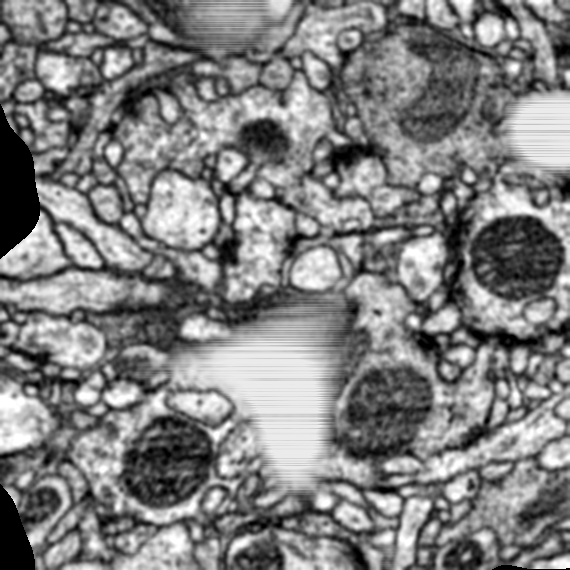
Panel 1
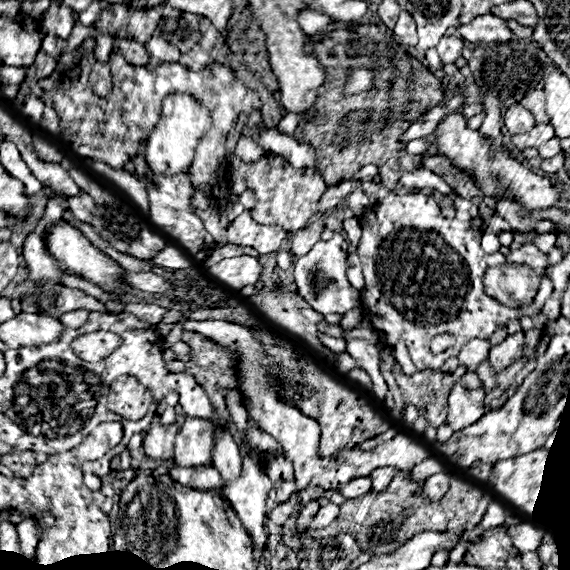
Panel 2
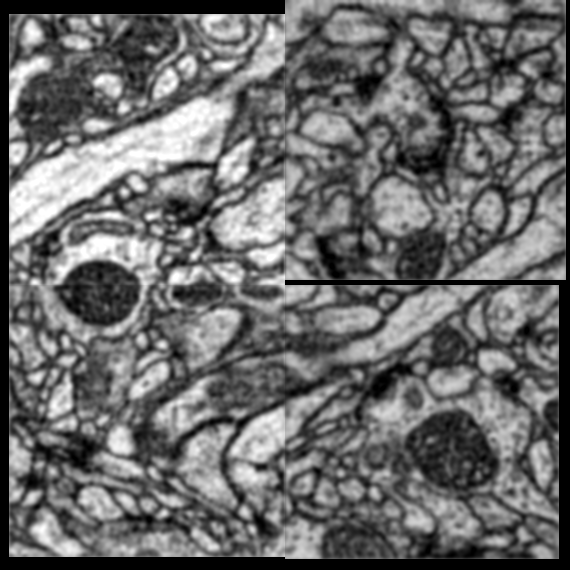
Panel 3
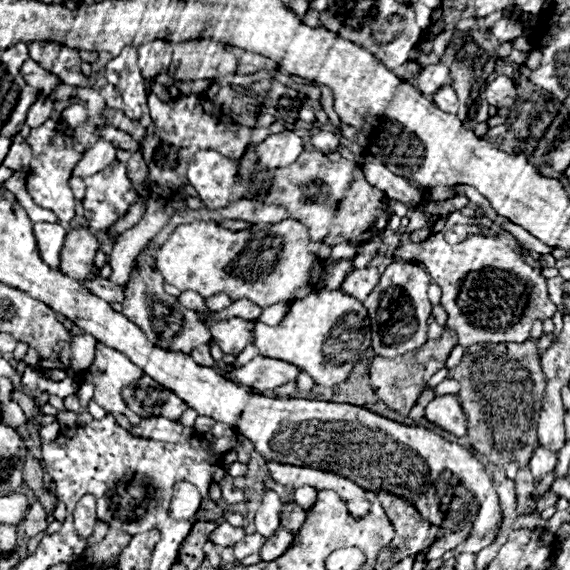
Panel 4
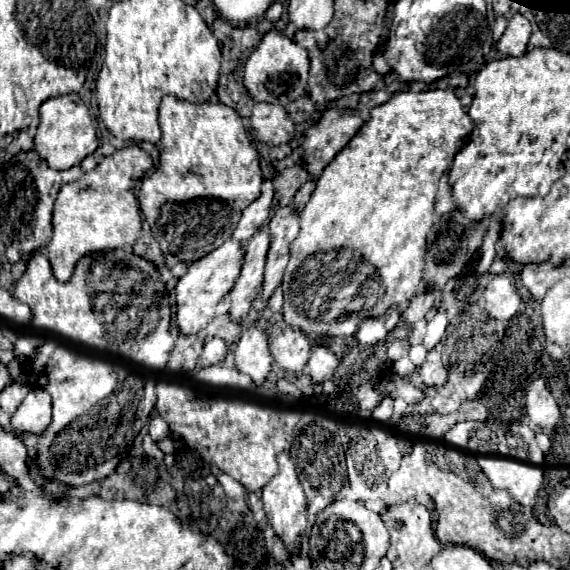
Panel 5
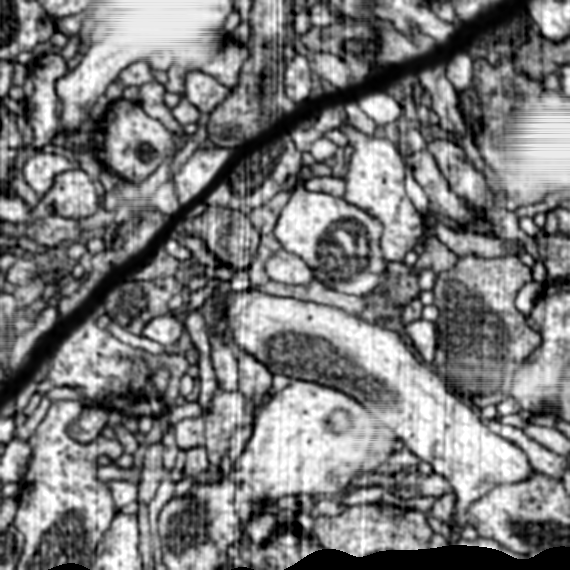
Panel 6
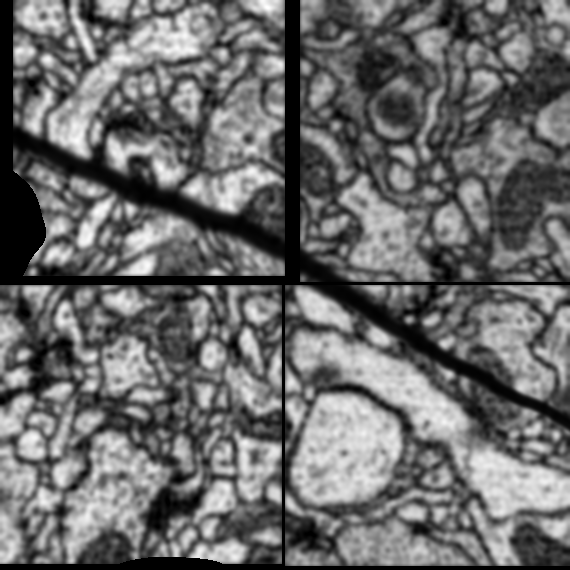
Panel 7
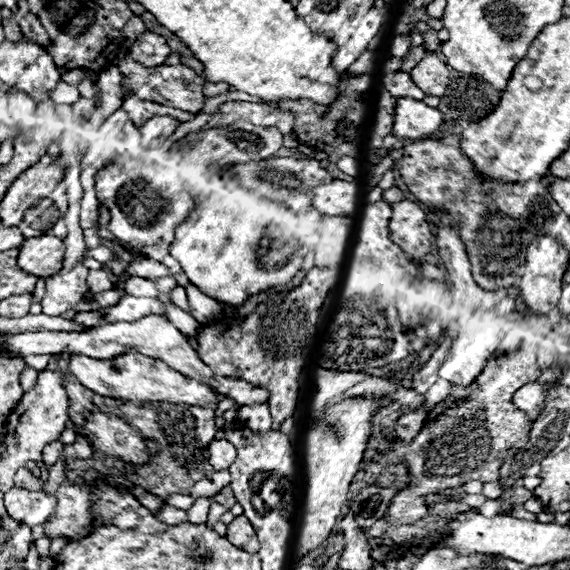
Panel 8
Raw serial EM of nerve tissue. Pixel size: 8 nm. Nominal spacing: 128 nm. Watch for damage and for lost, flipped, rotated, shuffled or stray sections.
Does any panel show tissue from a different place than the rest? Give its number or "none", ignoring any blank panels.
5

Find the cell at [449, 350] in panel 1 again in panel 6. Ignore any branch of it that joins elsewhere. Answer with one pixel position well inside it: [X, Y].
[422, 333]

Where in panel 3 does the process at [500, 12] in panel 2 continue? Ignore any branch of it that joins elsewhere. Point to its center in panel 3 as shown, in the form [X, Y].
[78, 42]

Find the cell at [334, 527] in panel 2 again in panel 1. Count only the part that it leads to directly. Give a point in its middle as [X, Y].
[518, 510]

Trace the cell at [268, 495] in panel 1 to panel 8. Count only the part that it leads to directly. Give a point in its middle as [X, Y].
[241, 532]

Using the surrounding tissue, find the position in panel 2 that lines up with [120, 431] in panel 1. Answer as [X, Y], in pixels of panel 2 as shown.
[6, 363]

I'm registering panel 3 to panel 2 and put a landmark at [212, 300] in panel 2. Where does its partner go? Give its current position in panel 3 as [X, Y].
[321, 342]

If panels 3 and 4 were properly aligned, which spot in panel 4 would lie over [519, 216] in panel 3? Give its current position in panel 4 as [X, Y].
[53, 249]

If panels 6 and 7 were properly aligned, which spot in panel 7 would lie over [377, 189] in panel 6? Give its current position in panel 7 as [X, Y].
[388, 262]

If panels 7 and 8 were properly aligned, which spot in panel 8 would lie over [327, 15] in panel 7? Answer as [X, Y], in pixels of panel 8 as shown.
[298, 67]

